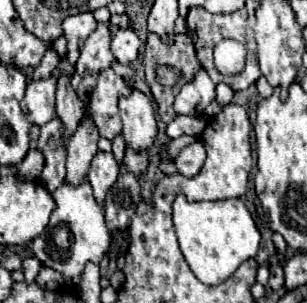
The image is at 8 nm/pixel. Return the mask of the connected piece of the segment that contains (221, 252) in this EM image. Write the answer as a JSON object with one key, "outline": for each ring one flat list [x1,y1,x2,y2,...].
{"outline":[[180,193,172,203,172,215,180,251,202,283,222,283,258,251,260,231,242,199,186,201,186,195]]}

